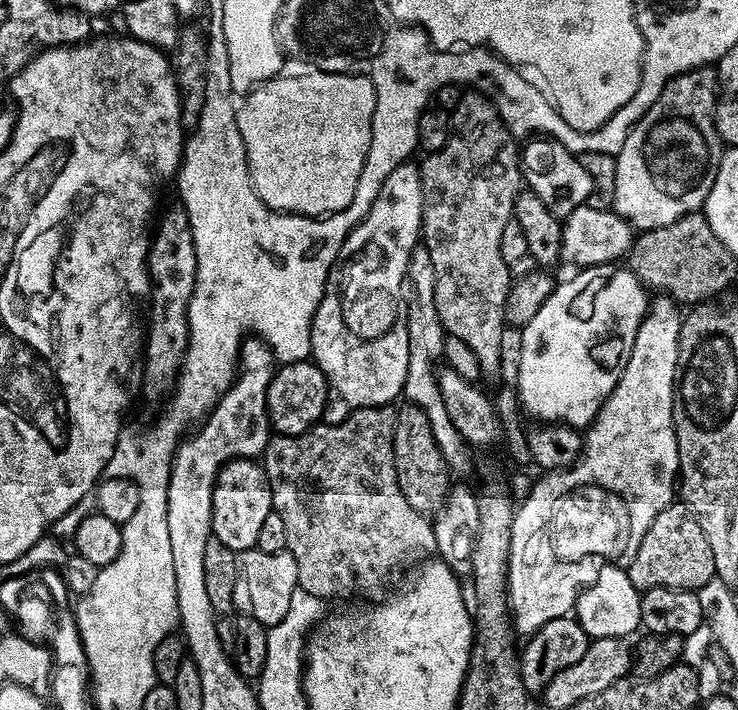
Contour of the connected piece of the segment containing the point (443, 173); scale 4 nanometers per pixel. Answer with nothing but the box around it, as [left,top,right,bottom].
[418,90,522,374]

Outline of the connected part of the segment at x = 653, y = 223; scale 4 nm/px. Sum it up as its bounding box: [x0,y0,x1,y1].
[611,67,722,232]

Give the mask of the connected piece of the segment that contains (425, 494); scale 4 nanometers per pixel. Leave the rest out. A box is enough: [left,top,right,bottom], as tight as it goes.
[394,402,448,517]

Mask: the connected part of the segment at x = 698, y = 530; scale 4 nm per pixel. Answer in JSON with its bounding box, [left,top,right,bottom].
[626,502,716,590]

